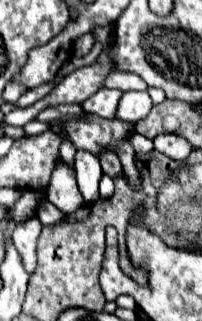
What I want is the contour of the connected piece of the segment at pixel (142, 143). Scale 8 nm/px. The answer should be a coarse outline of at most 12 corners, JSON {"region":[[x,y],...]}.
{"region":[[132,132],[129,142],[136,153],[147,154],[154,149],[153,141]]}

